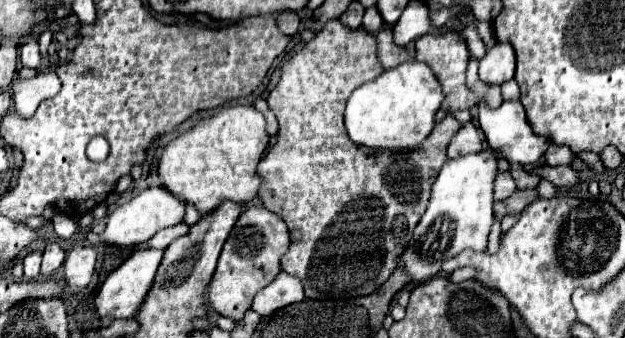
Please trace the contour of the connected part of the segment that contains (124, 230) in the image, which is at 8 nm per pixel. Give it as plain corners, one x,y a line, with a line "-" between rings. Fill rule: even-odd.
152,186
144,192
140,192
138,196
134,196
130,202
114,208
108,216
108,224
106,224
104,232
95,234
89,231
86,238
92,244
104,242
104,244
112,244
112,246
136,246
136,244
142,244
148,238
152,238
158,230
182,222
182,216
184,216
184,204
176,196
172,196
166,188

